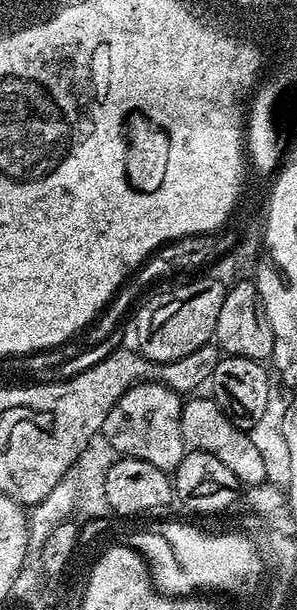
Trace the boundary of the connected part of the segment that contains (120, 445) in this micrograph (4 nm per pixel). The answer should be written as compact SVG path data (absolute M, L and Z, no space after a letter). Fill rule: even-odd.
M134 384L127 392L121 394L121 398L113 406L113 410L109 410L109 418L105 418L102 439L107 439L107 444L113 451L119 452L120 457L132 456L141 462L149 462L153 466L157 466L162 472L170 473L183 460L185 455L185 445L183 442L183 405L180 393L174 392L169 386L160 384L158 388L142 388L140 384ZM143 392L167 392L167 396L163 396L163 400L167 400L167 404L159 404L159 412L147 412L147 408L143 408L143 404L151 404L151 400L143 400Z

